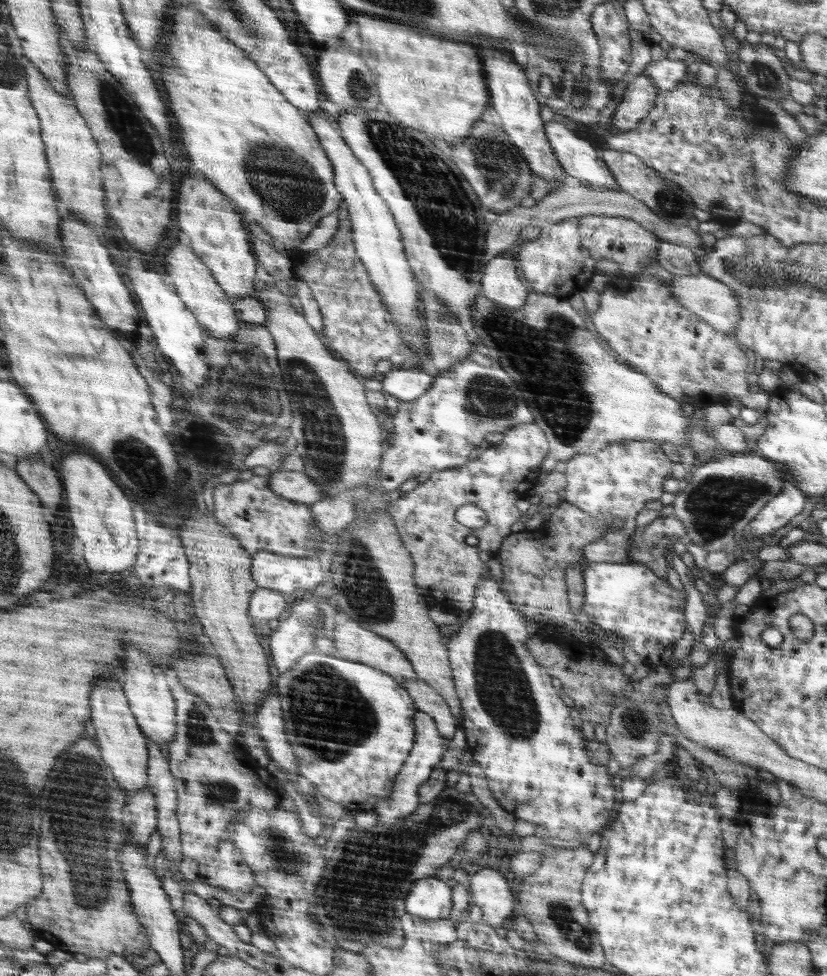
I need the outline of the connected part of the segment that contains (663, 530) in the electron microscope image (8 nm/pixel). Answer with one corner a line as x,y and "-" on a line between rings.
674,515
654,519
643,527
636,526
633,534
630,554
626,562
642,562
656,571
661,578
668,574
668,564
664,558
664,542
668,542
670,536
681,537
685,534
685,525
680,518

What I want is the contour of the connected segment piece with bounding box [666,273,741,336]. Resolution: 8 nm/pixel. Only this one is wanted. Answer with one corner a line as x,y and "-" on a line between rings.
698,273
686,276
673,275
672,281
666,285
670,286
672,294
682,303
682,305
688,307
700,318
703,318
716,330
732,336
731,332
739,323
741,316
739,313
738,301
734,298
734,293
727,284
712,278
711,276
705,275
704,273

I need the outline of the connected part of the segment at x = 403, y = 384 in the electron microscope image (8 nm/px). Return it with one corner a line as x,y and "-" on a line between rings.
407,364
394,367
386,376
380,376
382,392
385,395
395,396
400,402
411,402
428,392
435,376
426,370
412,368

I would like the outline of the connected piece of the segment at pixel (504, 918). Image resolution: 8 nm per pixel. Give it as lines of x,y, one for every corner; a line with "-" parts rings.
489,866
482,870
478,870
470,879
470,893
472,905
482,909
483,920
492,925
496,930
498,928
510,927
504,926
508,920
512,920
514,916
514,890
508,886
508,881
493,866

